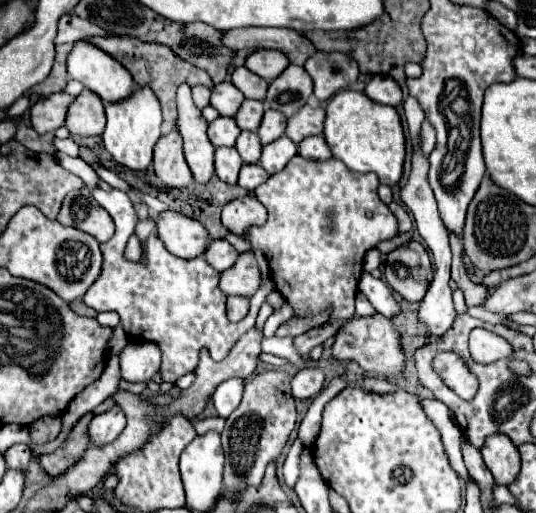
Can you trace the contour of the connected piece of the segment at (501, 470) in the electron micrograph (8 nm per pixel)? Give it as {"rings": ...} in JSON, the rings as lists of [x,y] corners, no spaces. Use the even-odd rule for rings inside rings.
{"rings":[[[493,434],[481,448],[485,466],[491,470],[497,484],[509,486],[519,474],[519,450],[503,434]]]}

